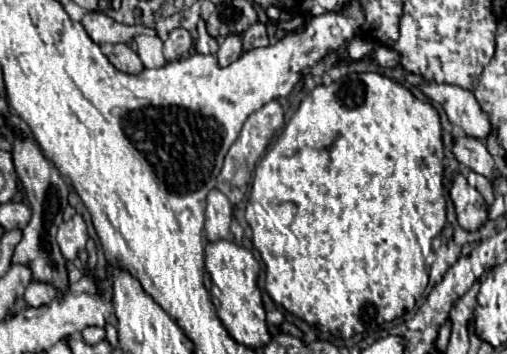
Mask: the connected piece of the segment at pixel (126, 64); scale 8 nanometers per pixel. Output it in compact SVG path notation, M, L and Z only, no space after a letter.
M115 44L113 52L109 54L109 62L127 74L139 74L143 70L143 62L139 60L137 52L133 52L127 44Z

